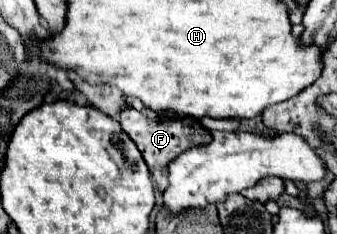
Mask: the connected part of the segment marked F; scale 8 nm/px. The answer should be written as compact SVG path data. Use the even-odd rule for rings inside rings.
M126 105L120 113L120 125L122 129L130 135L130 139L136 143L136 147L140 149L150 173L152 173L152 179L156 181L158 189L164 191L168 187L168 165L184 151L196 147L196 145L206 145L212 141L212 135L202 127L202 123L198 119L188 119L188 117L154 117L154 119L148 119L144 113L136 111L134 107Z

